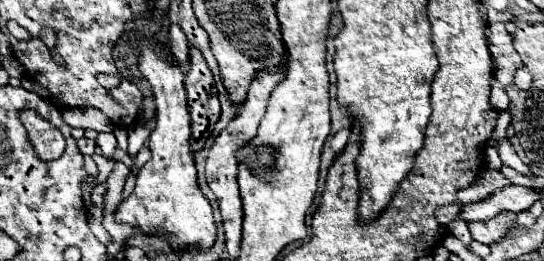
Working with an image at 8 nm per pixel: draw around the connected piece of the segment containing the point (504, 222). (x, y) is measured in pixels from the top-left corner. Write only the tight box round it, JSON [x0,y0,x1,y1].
[470,210,516,244]

